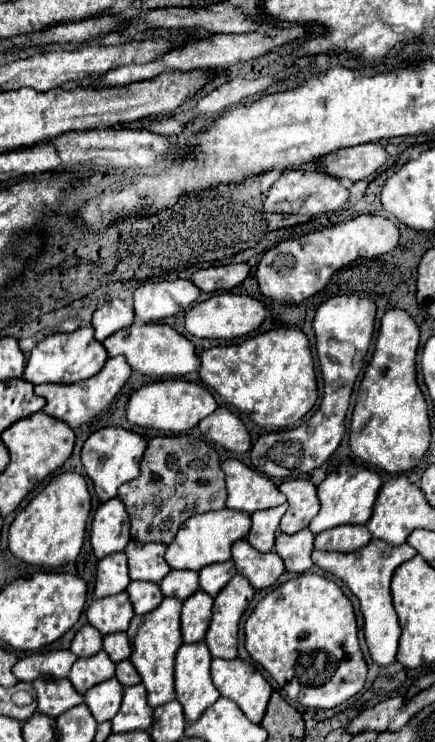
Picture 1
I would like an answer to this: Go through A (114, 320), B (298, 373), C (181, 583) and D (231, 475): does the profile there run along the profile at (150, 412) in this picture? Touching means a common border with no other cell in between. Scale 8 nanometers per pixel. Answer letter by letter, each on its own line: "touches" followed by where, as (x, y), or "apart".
A: apart
B: touches (207, 388)
C: apart
D: apart

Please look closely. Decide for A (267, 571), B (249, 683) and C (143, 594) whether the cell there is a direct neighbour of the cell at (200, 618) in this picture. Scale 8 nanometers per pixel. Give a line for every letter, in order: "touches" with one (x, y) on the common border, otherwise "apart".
A: apart
B: apart
C: apart

